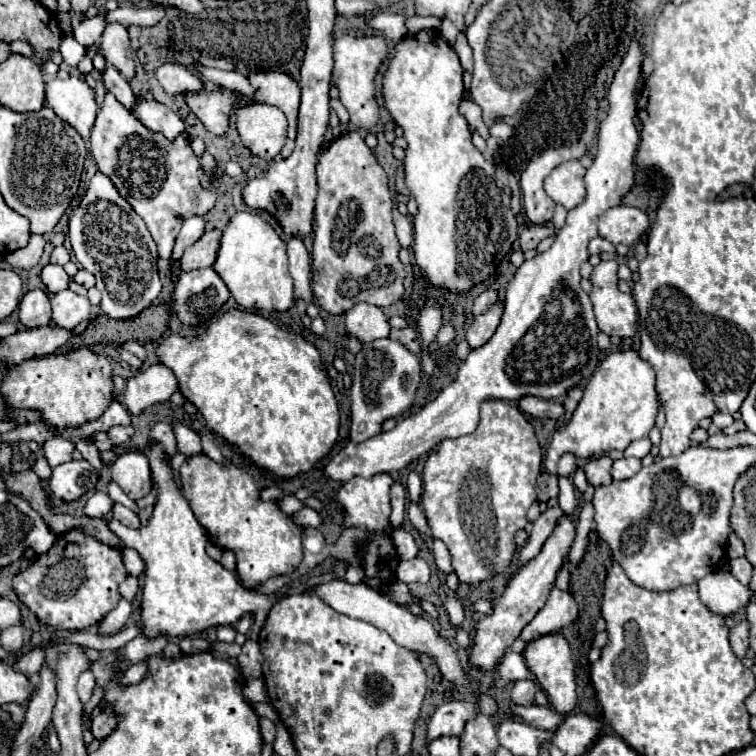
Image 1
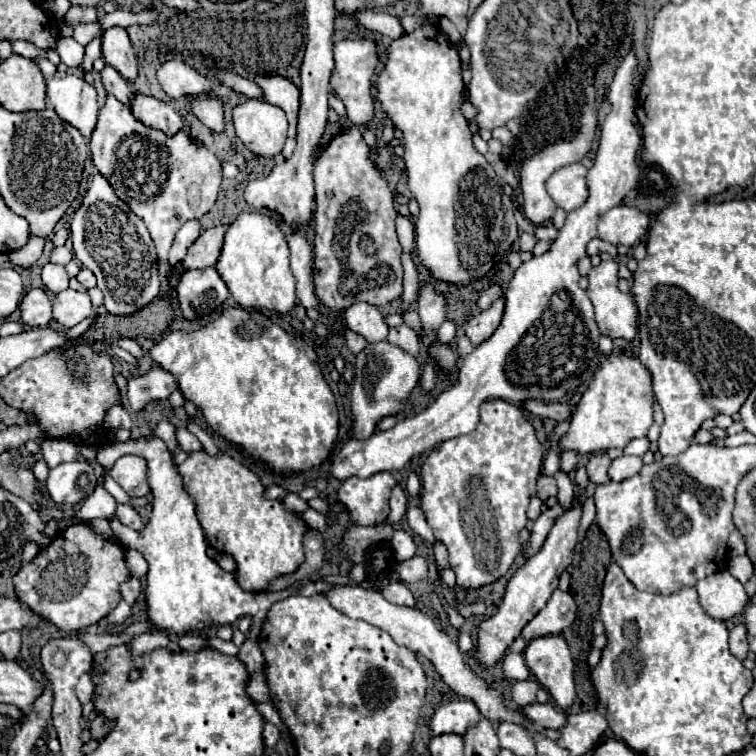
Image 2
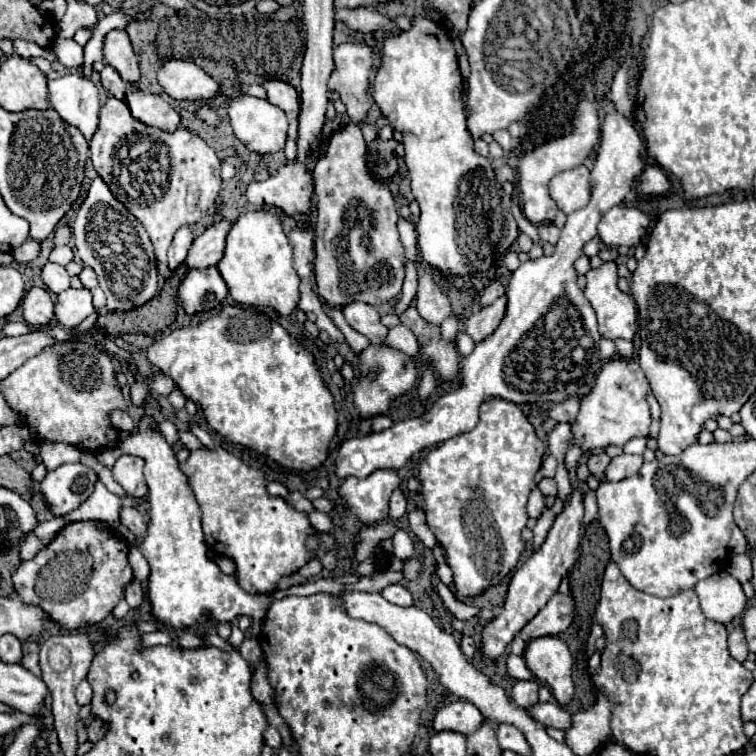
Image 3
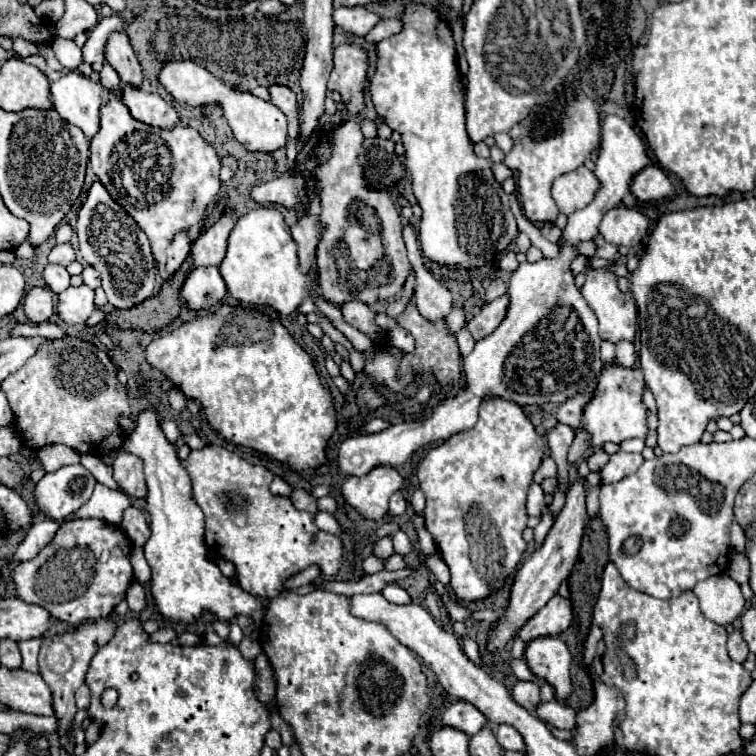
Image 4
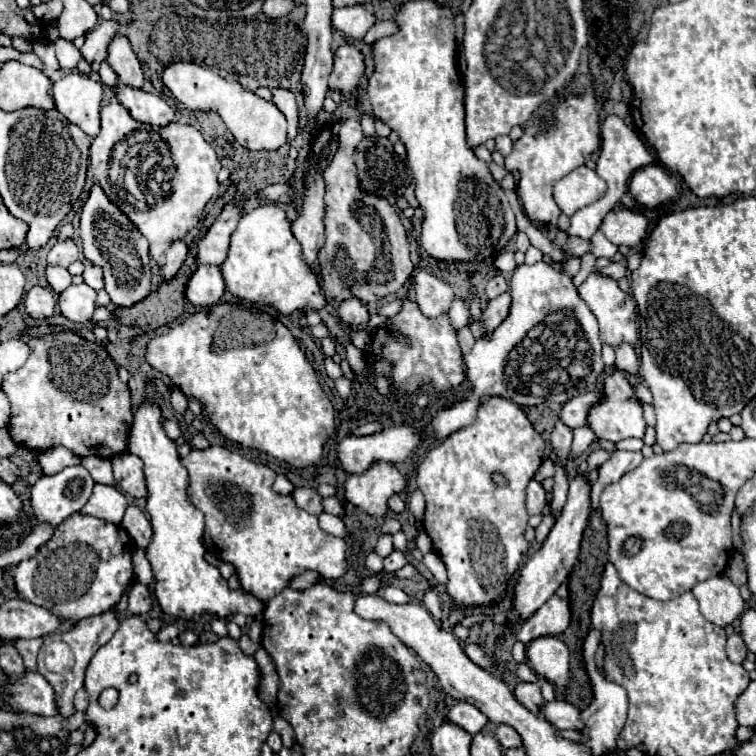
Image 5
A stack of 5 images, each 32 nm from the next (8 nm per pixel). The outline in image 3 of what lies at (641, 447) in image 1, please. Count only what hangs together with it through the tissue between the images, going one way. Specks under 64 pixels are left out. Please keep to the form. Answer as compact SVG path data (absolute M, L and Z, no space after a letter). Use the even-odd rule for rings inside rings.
M632 438L622 448L626 454L642 454L646 450L646 438Z

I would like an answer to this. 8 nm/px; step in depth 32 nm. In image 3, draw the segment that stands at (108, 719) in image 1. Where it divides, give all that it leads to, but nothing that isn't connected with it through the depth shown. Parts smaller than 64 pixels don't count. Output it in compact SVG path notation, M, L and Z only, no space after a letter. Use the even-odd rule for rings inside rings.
M92 718L92 720L88 722L86 732L88 732L88 740L90 740L90 742L98 742L98 740L104 736L104 732L106 732L106 724L104 724L102 720L98 720L98 718Z

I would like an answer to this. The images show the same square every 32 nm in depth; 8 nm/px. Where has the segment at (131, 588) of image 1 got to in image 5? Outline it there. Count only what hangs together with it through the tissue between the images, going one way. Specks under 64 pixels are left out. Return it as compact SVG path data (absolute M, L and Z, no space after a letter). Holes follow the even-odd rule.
M136 582L136 584L132 586L130 598L128 598L128 610L130 610L132 614L142 616L142 614L150 612L150 608L152 608L152 594L150 594L148 586Z

